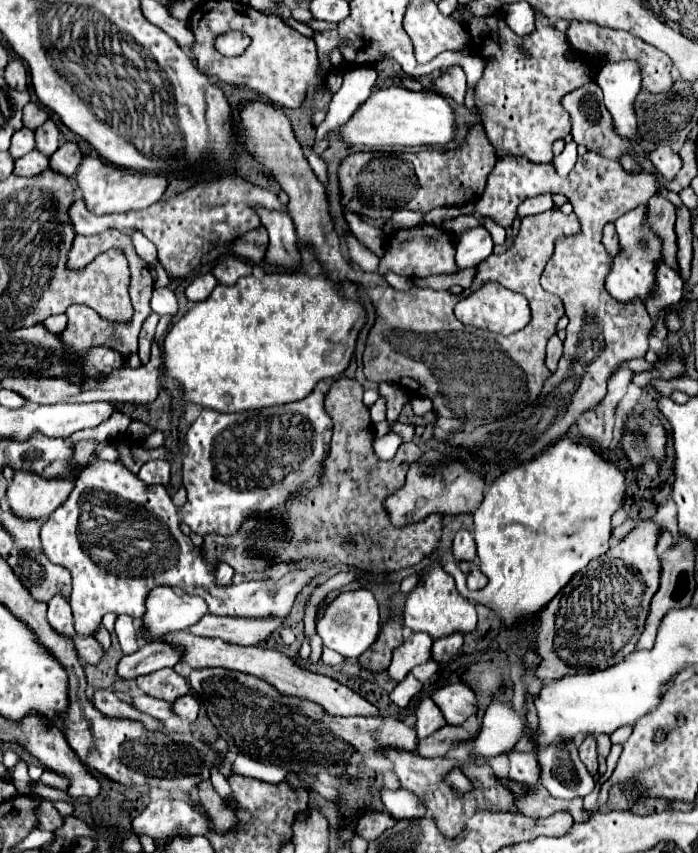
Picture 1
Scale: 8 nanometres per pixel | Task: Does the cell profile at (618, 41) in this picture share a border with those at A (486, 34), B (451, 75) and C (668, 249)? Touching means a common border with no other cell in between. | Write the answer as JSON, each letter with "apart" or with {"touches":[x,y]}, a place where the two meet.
{"A":{"touches":[585,63]},"B":"apart","C":"apart"}

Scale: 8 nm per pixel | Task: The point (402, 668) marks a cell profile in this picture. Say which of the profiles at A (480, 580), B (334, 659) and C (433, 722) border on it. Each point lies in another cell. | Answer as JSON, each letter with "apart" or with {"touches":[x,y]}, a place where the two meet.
{"A":"apart","B":"apart","C":"apart"}

